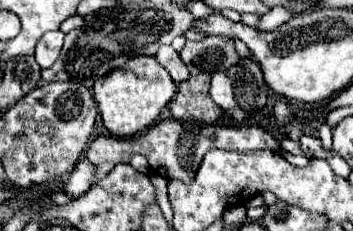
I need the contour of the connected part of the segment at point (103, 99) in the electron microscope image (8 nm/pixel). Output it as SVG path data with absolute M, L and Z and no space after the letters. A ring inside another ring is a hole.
M133 57L125 67L113 69L113 73L99 77L93 85L93 97L99 105L103 125L115 137L131 137L137 131L149 127L161 109L171 101L175 91L177 85L155 57Z

